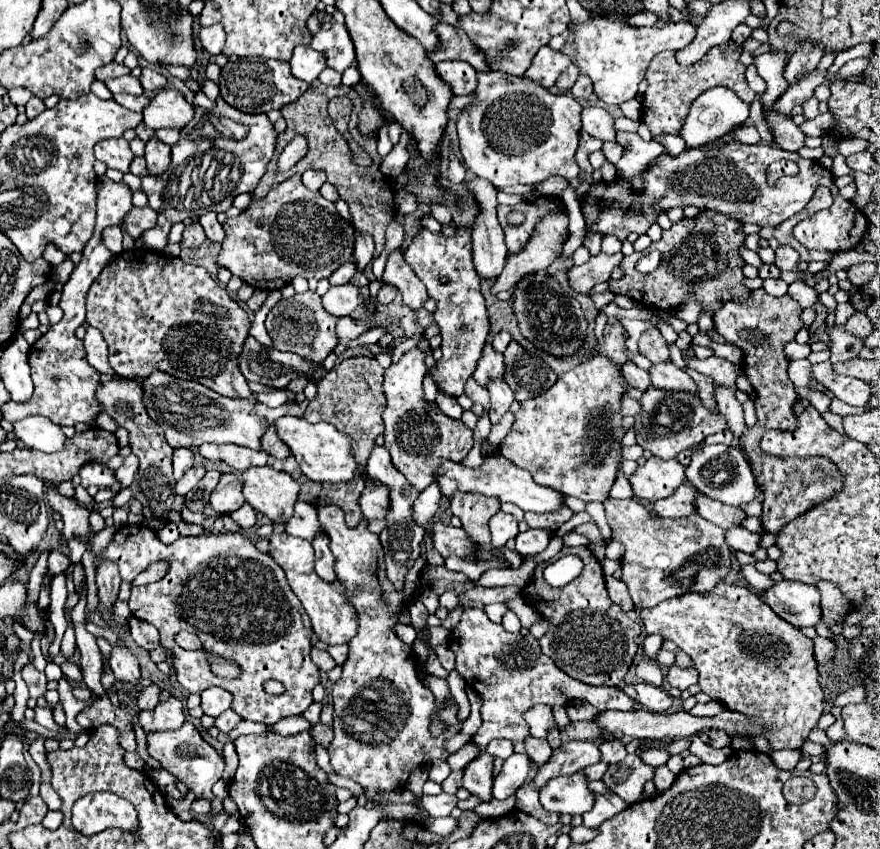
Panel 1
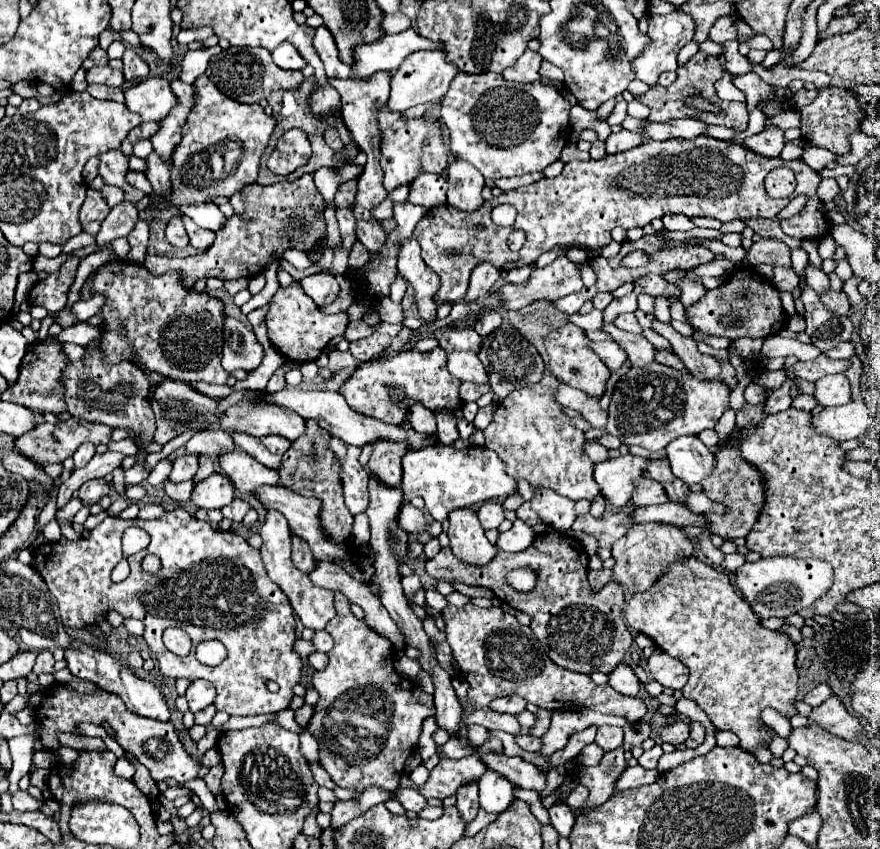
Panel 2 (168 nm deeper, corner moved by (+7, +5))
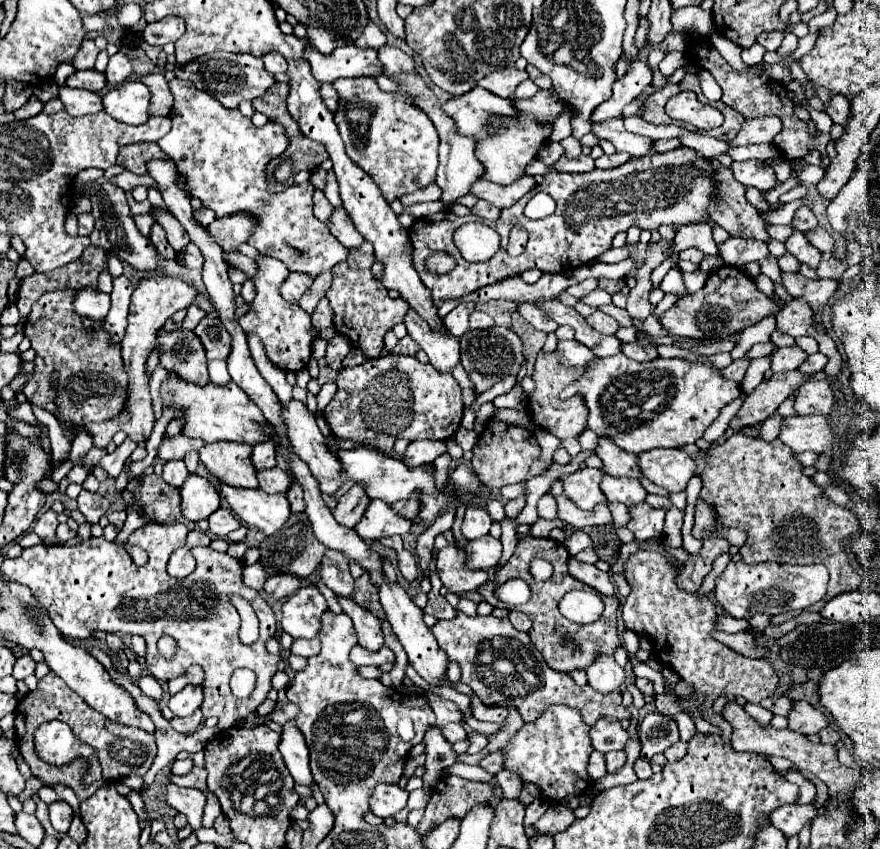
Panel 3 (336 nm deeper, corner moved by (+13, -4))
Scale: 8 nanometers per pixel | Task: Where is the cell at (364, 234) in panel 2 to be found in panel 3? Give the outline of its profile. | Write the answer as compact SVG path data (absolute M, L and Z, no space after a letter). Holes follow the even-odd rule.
M334 207L332 211L332 219L328 223L330 233L348 249L352 247L360 247L364 243L362 235L356 231L354 223L350 223L350 217L346 215L346 211L342 207Z

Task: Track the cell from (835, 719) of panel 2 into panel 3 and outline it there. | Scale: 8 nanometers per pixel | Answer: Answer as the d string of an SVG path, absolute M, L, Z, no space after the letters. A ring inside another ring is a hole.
M792 701L792 709L788 713L788 729L798 731L802 735L814 735L826 725L828 725L826 717L818 709L814 709L810 703Z

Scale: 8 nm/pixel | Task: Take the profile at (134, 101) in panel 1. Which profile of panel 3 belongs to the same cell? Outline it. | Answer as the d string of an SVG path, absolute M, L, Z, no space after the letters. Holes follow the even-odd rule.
M60 87L58 99L64 103L64 111L70 113L72 117L92 115L92 113L102 111L102 97L98 93L92 93L92 91L86 91L86 89Z

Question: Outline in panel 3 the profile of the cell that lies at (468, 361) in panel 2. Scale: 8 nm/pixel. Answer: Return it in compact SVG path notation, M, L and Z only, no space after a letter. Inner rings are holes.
M410 309L404 315L404 325L406 325L408 335L414 339L414 343L428 355L430 365L436 367L438 371L448 373L460 361L458 339L446 333L432 331L430 325L418 313L414 313L414 309Z

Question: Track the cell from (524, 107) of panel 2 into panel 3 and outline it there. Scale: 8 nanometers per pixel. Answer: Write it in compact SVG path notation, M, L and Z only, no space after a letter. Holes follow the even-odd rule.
M474 87L466 95L452 97L442 107L456 121L458 133L476 141L476 155L486 169L484 179L500 185L510 185L520 179L526 165L536 159L538 149L552 133L552 127L548 125L540 125L524 115L518 117L518 111L510 99L502 99L490 91L484 91L482 87Z

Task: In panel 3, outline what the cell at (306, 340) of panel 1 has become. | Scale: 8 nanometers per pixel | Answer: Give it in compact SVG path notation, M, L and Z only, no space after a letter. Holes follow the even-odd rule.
M268 255L258 257L256 265L258 265L258 269L256 269L256 275L252 277L252 283L256 287L256 297L250 305L250 311L240 319L240 325L244 331L254 331L260 335L260 339L266 347L268 359L276 367L280 367L284 371L300 371L300 369L308 367L308 361L312 355L312 341L318 335L310 331L310 327L312 327L310 317L298 305L286 303L282 299L282 295L278 293L280 283L290 273L286 269L286 265L282 265L282 261L268 257Z

